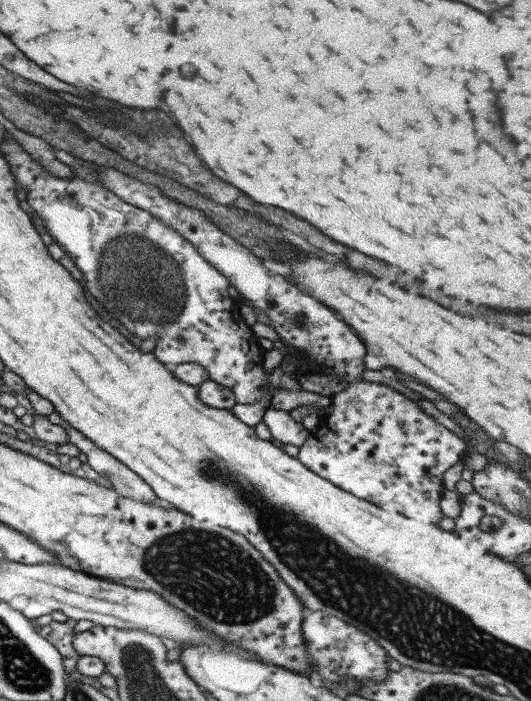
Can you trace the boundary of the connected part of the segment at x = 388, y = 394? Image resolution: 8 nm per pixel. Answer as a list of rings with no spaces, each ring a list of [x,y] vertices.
[[[361,380],[351,382],[347,388],[331,396],[329,406],[329,416],[319,418],[317,430],[297,450],[297,460],[307,466],[313,474],[319,474],[321,478],[329,480],[333,486],[339,486],[341,490],[357,498],[373,502],[389,514],[401,514],[405,518],[423,520],[431,524],[441,522],[445,518],[439,510],[439,500],[445,490],[443,472],[463,458],[463,440],[457,434],[445,430],[441,424],[437,424],[413,400],[407,400],[405,396],[383,384]]]

